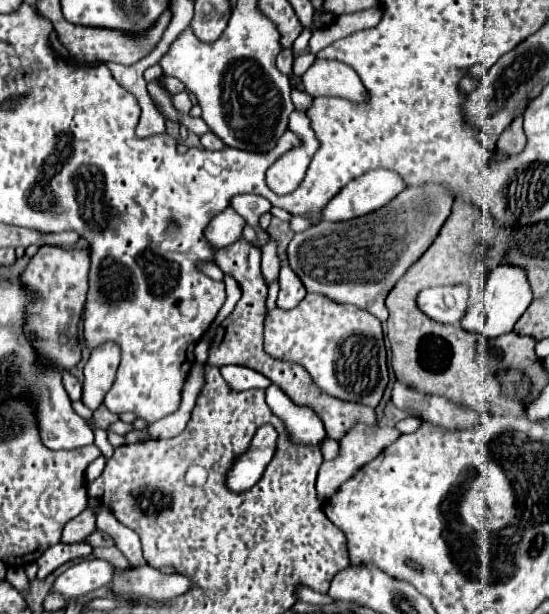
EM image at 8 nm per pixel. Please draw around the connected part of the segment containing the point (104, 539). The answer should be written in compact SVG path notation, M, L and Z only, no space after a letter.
M95 529L89 537L87 537L87 543L95 549L95 547L111 547L111 545L115 545L113 543L113 539L109 537L109 535L105 535L103 531L99 531L99 529Z

